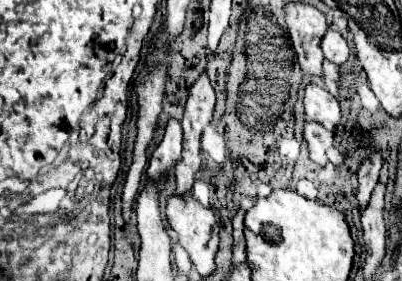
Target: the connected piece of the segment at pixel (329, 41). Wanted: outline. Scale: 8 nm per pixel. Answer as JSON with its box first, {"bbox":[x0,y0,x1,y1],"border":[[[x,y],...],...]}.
{"bbox":[321,29,351,65],"border":[[[329,29],[327,35],[323,37],[321,49],[323,49],[323,53],[325,53],[325,59],[329,59],[329,61],[335,63],[335,65],[343,65],[343,63],[349,59],[349,55],[351,55],[349,45],[347,45],[347,41],[343,39],[343,35],[337,33],[337,31],[331,31],[331,29]]]}

